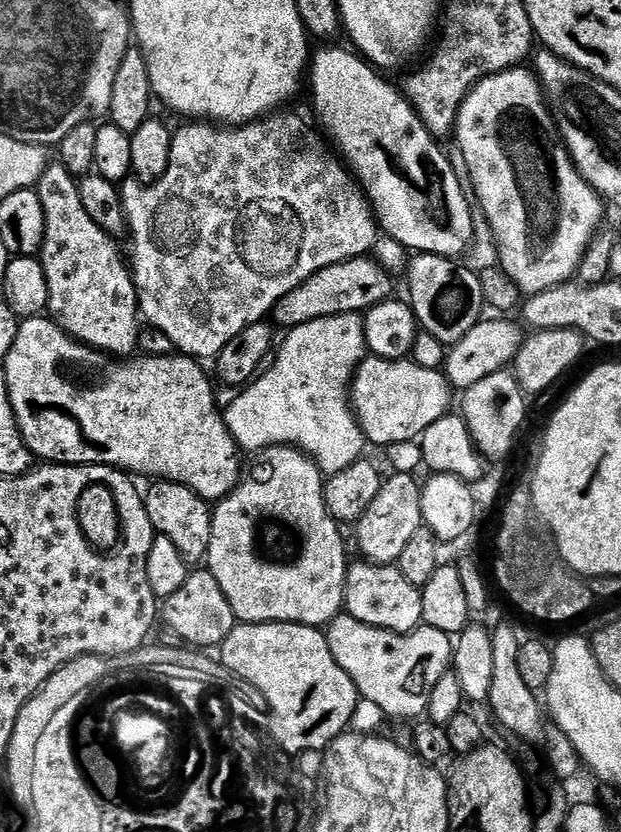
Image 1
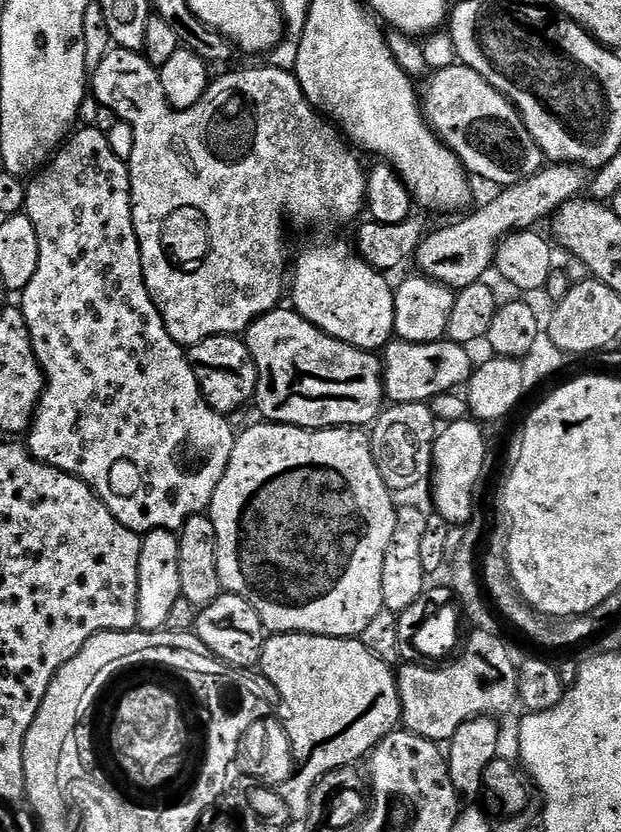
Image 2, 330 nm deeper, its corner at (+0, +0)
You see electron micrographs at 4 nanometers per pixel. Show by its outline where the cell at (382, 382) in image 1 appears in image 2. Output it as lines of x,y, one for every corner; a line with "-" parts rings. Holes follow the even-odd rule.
278,306
273,312
259,316
248,327
246,343
256,360
258,382
254,404
260,407
265,421
289,424
295,428
364,428
380,416
386,404
384,370
379,355
355,348
338,338
328,336
312,325
305,316
288,306

